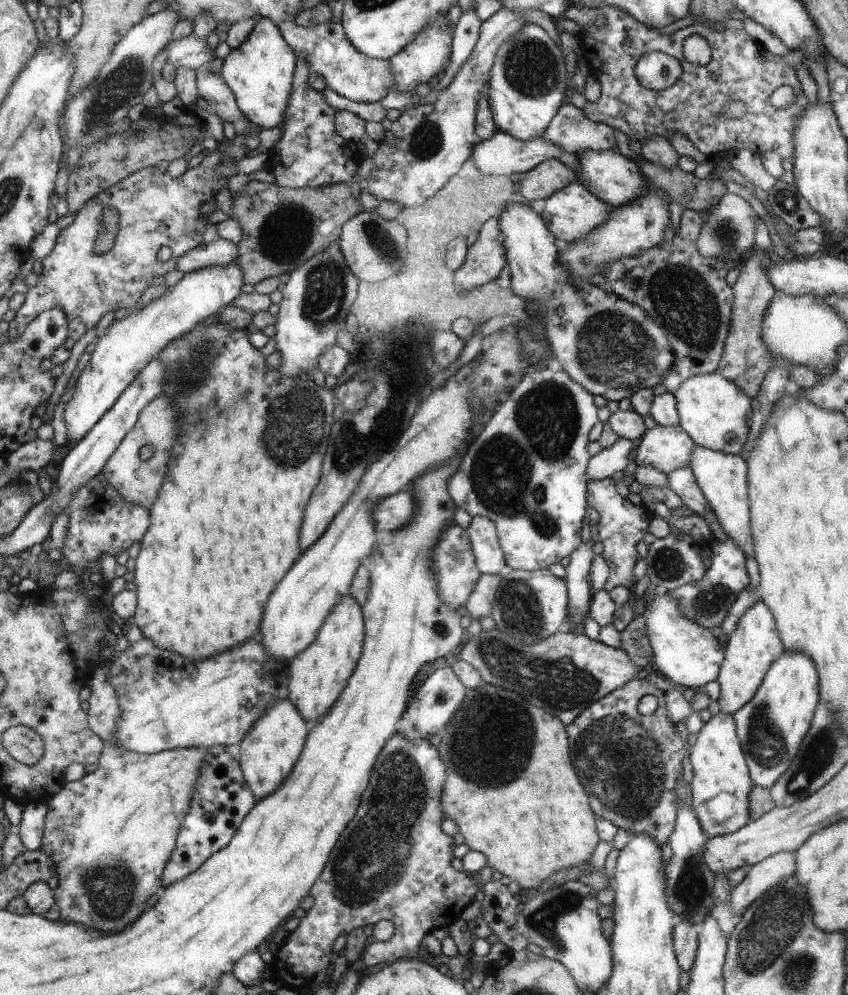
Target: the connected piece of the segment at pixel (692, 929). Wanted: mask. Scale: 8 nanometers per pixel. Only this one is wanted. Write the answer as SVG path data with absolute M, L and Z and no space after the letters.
M684 916L677 919L674 926L674 950L678 964L684 972L690 972L698 950L698 929L686 920Z

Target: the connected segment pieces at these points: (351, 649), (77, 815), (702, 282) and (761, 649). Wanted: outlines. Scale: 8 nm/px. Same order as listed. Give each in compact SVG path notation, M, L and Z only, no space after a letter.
M348 594L328 614L316 640L290 661L288 699L306 719L309 728L318 722L320 716L324 716L324 714L328 714L328 710L332 710L332 706L343 693L342 690L346 688L352 672L356 670L358 659L362 656L365 632L363 614L360 610L360 604Z
M102 662L88 684L91 691L88 701L92 730L106 741L99 769L86 774L79 781L69 782L58 796L50 800L44 850L49 851L57 864L60 880L54 891L63 920L84 924L86 928L106 934L122 934L142 918L150 908L150 898L156 896L160 888L164 888L168 862L178 848L184 818L190 814L200 772L206 766L204 760L211 750L203 747L174 748L158 754L140 754L118 746L116 734L120 728L122 708L120 696L114 684L110 684L112 672L108 668L110 663Z
M685 209L678 232L674 234L672 241L660 242L651 250L646 250L638 256L628 256L610 262L612 268L606 268L608 276L604 274L603 280L608 280L606 287L618 296L636 304L651 316L652 322L659 323L667 331L668 344L672 346L672 352L676 356L672 370L664 376L664 386L668 392L674 394L686 380L700 376L700 374L716 373L720 366L720 356L724 348L724 340L728 336L730 328L730 312L732 312L732 288L728 288L728 272L732 272L740 262L736 260L724 260L724 258L706 258L698 254L699 247L696 240L702 228L703 214L692 209Z
M756 602L752 608L748 608L742 614L736 630L731 632L727 638L725 651L725 661L717 680L721 688L718 699L719 710L724 714L735 714L744 704L748 704L752 700L752 696L756 694L756 690L762 684L766 672L785 651L783 641L779 637L775 615L765 602Z

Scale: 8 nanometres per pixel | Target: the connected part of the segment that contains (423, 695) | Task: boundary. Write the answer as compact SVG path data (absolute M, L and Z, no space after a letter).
M444 667L436 670L434 674L428 676L428 680L420 685L412 702L408 704L406 714L400 718L400 728L404 732L404 738L426 738L430 734L438 734L448 720L452 718L452 714L456 714L456 710L460 708L460 702L464 698L463 682L460 682L459 676L451 667Z

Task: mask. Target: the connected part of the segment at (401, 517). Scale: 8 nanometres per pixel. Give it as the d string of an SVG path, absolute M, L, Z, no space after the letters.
M412 490L404 491L400 494L393 494L380 500L376 504L376 510L372 512L372 518L376 522L377 530L398 530L400 526L404 526L412 516L414 516L414 492Z

